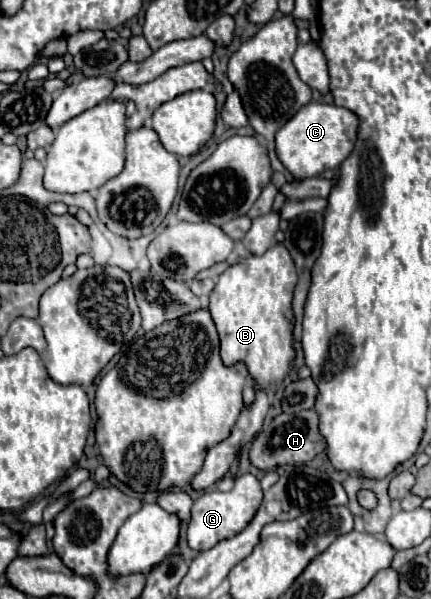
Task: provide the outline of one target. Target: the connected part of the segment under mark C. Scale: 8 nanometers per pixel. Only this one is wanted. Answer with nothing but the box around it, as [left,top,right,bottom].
[275,103,357,179]

